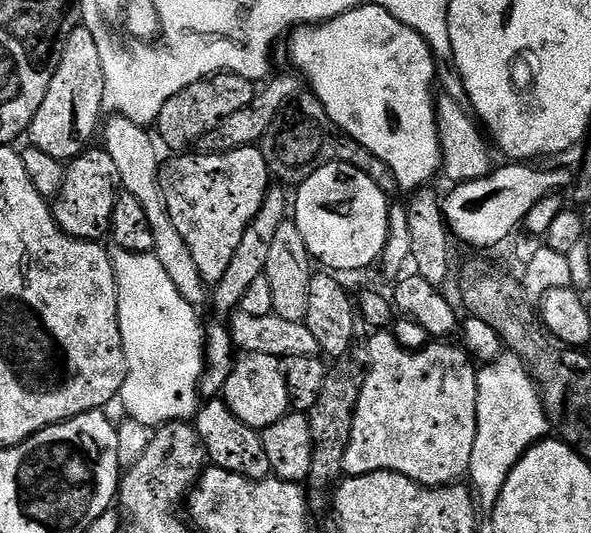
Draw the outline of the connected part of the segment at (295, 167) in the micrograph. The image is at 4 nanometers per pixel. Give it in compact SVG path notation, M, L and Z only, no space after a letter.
M310 92L295 98L278 113L276 120L272 120L272 128L268 128L262 138L260 149L271 175L290 188L308 180L312 172L329 162L343 162L367 174L387 196L393 196L400 190L396 176L392 176L392 168L388 168L388 164L384 164L380 156L372 156L372 152L364 148L364 144L352 140L348 132L341 130L328 116L324 104L320 104L320 100Z

